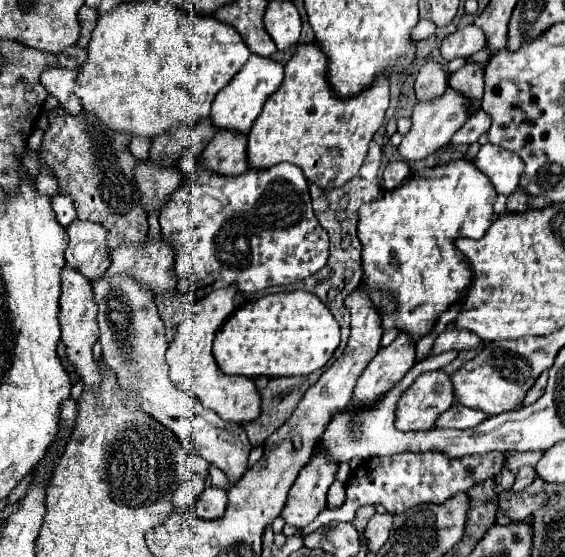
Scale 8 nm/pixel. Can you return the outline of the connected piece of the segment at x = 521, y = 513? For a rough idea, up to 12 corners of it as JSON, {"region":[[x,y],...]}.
{"region":[[539,476],[523,492],[499,492],[511,520],[531,518],[547,492]]}

